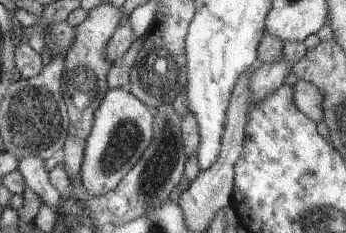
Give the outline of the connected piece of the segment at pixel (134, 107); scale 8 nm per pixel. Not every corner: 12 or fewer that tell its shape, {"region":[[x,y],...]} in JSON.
{"region":[[109,88],[79,178],[105,195],[153,139],[145,102]]}

